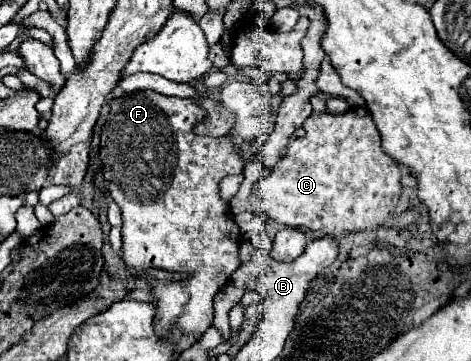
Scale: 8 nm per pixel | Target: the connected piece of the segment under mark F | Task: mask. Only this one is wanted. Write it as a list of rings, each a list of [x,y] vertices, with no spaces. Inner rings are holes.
[[[142,90],[142,92],[130,92],[130,94],[124,94],[122,98],[118,100],[112,100],[110,102],[110,114],[108,114],[108,120],[106,124],[102,126],[102,136],[100,136],[100,162],[102,162],[102,174],[104,174],[104,180],[106,180],[106,188],[108,188],[108,194],[112,196],[112,200],[120,206],[120,212],[122,212],[122,262],[126,264],[128,272],[132,276],[146,276],[146,270],[166,270],[166,272],[180,272],[180,274],[186,274],[184,280],[176,280],[176,282],[170,282],[170,280],[154,280],[148,284],[150,286],[150,294],[154,296],[154,306],[156,306],[156,318],[154,318],[154,332],[158,338],[168,338],[174,330],[174,326],[178,326],[178,330],[182,334],[188,334],[188,336],[194,336],[194,338],[202,338],[202,334],[212,326],[212,320],[214,320],[214,296],[220,292],[220,288],[224,288],[232,276],[232,272],[240,266],[240,260],[238,260],[238,246],[240,246],[240,230],[232,218],[232,214],[228,212],[226,204],[222,202],[220,194],[218,194],[218,182],[228,176],[228,174],[240,174],[242,168],[244,168],[244,162],[242,162],[242,156],[234,152],[234,146],[230,142],[230,138],[206,138],[206,136],[196,136],[192,130],[194,130],[194,124],[198,120],[204,118],[204,108],[200,108],[194,100],[190,98],[170,98],[170,96],[164,96],[164,94],[158,94],[154,90]]]

